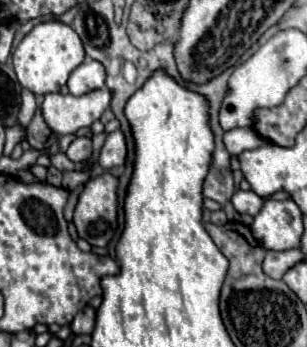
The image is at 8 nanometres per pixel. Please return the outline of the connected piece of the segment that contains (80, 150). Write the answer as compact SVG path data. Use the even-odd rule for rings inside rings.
M81 136L81 138L75 138L75 140L71 142L71 148L67 148L65 154L67 154L67 158L73 160L73 162L83 162L83 160L87 160L87 158L91 156L91 152L93 152L91 138Z

